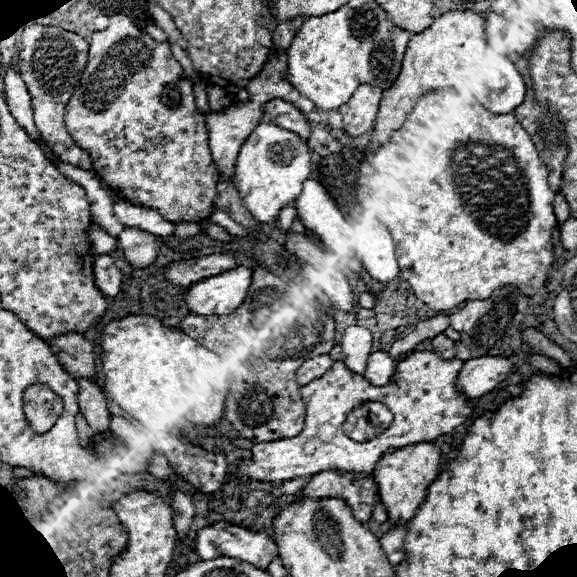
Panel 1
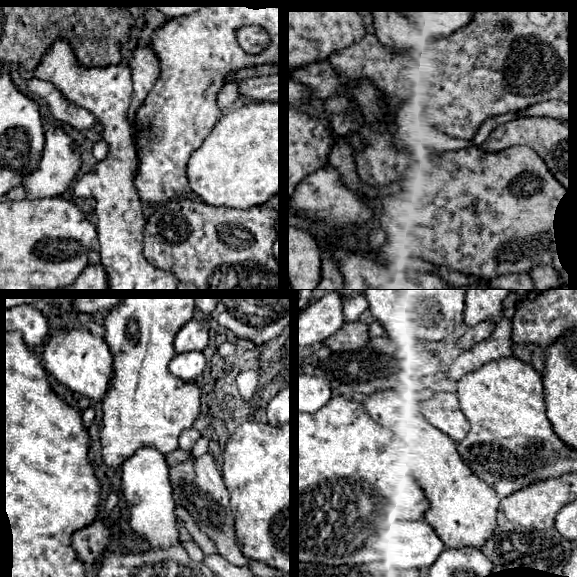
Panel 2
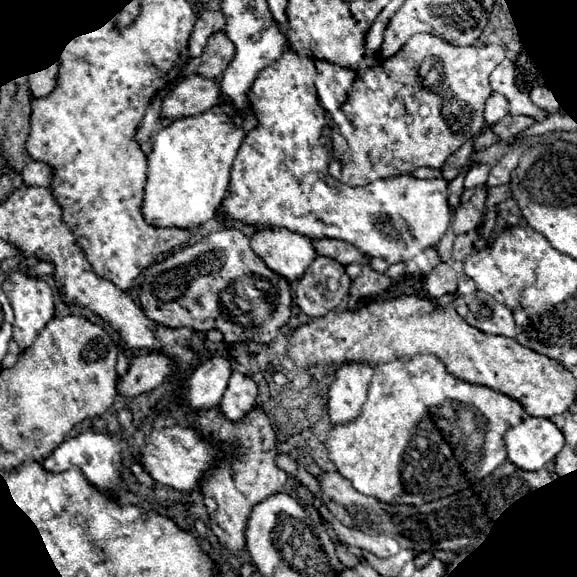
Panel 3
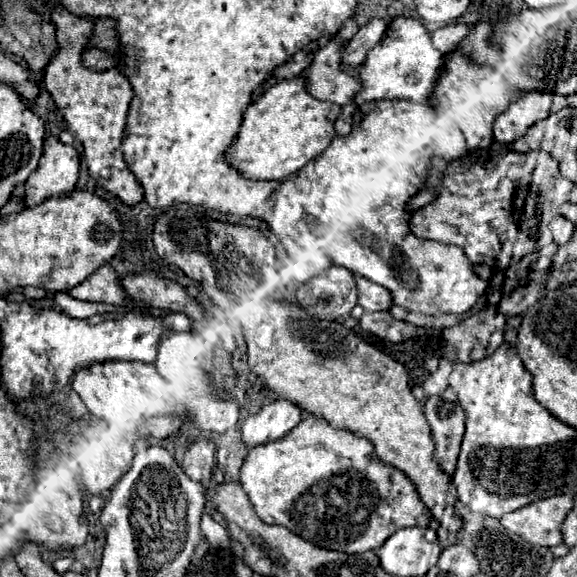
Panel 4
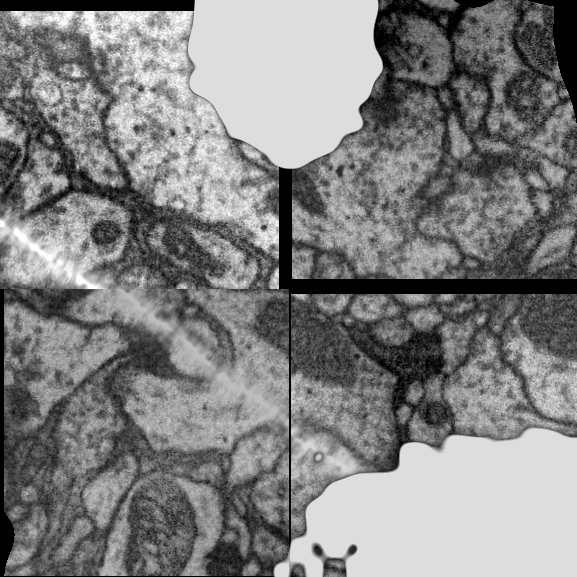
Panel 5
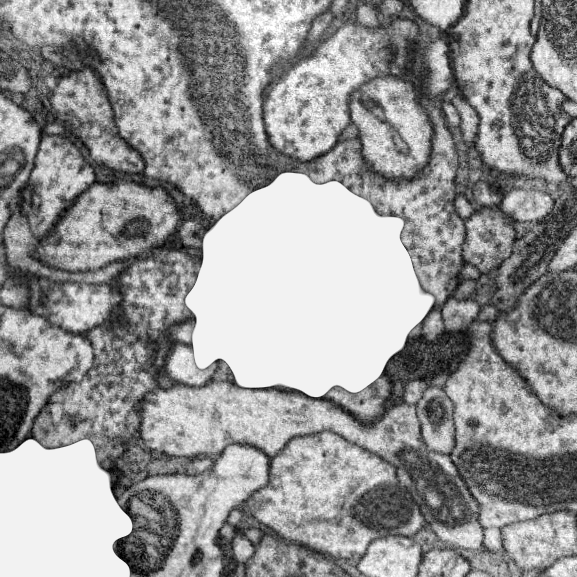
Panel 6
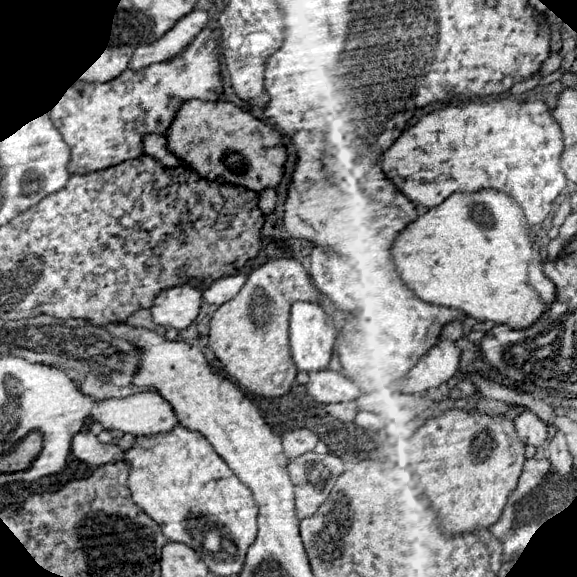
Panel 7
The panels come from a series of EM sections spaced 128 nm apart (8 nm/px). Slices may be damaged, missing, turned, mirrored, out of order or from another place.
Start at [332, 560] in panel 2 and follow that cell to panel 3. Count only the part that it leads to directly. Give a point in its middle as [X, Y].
[423, 435]

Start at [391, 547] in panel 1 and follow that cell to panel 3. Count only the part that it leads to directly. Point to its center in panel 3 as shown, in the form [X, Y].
[98, 456]

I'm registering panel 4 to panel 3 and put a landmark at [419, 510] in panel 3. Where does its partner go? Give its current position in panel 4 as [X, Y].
[278, 540]

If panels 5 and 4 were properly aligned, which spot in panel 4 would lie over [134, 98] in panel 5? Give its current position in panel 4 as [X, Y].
[146, 97]

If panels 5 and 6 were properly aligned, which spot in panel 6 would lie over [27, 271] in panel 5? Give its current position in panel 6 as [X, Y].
[30, 258]

